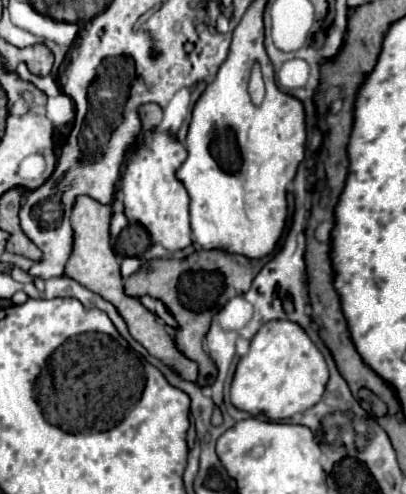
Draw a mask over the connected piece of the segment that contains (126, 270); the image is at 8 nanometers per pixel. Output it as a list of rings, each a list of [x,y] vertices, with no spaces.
[[[125,257],[125,259],[121,261],[121,275],[123,275],[123,277],[133,275],[141,265],[143,265],[143,259],[137,259],[137,257]]]

